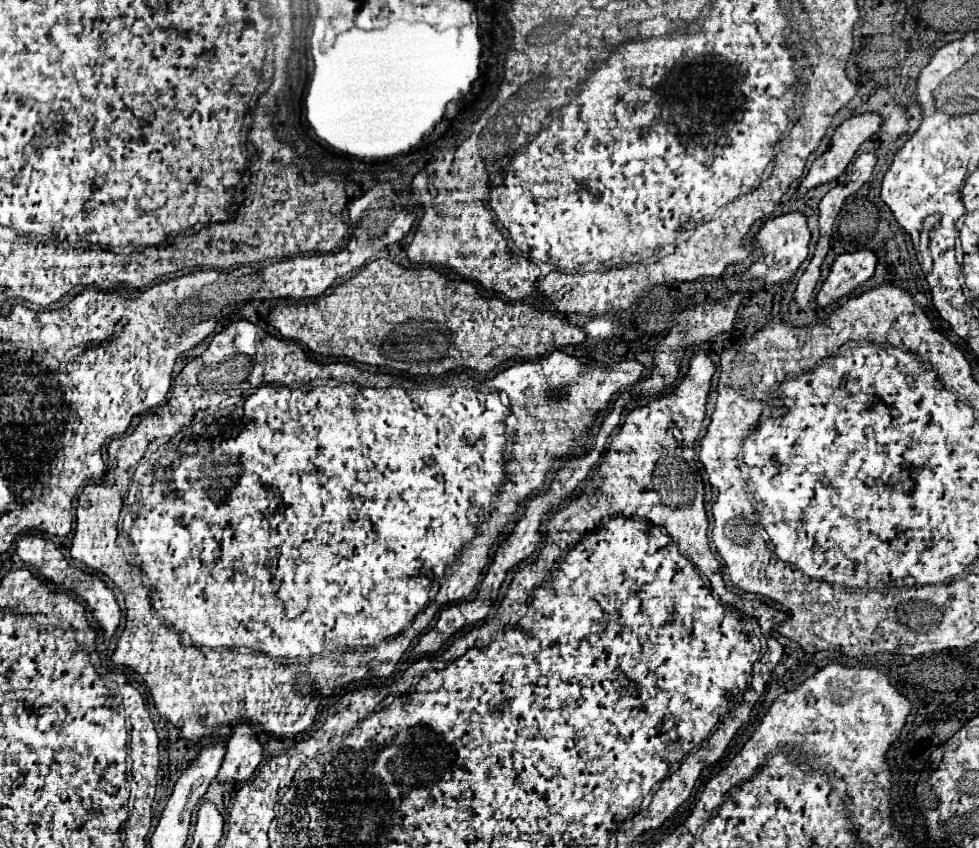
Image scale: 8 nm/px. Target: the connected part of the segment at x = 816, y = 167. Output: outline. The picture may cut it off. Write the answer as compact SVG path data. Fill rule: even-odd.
M864 113L846 119L840 127L836 127L828 149L812 163L810 173L798 185L796 195L806 195L810 189L838 179L844 173L846 165L852 161L858 147L878 131L880 123L882 119L876 113Z

